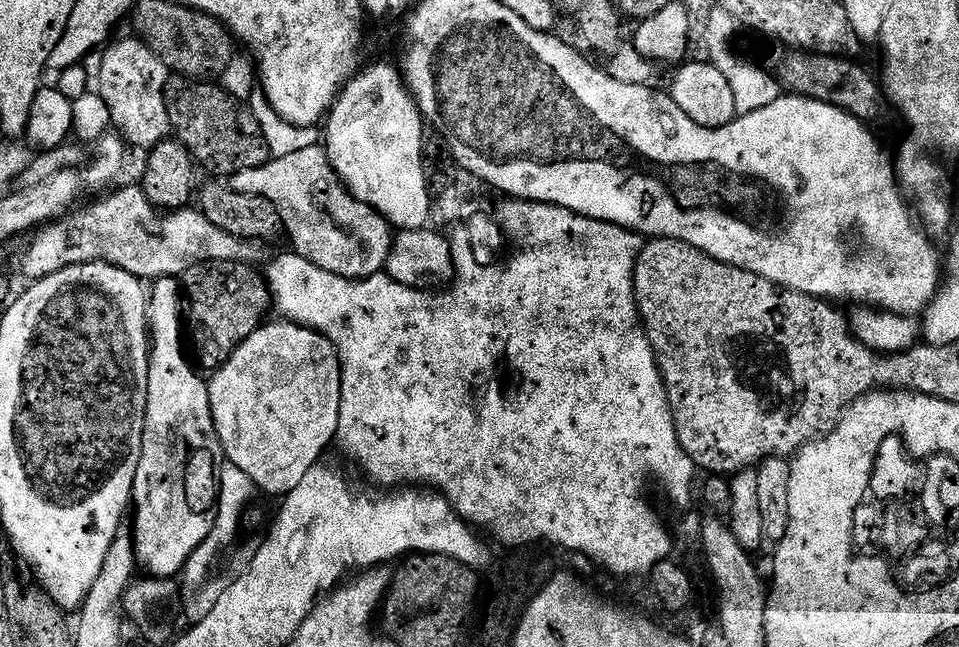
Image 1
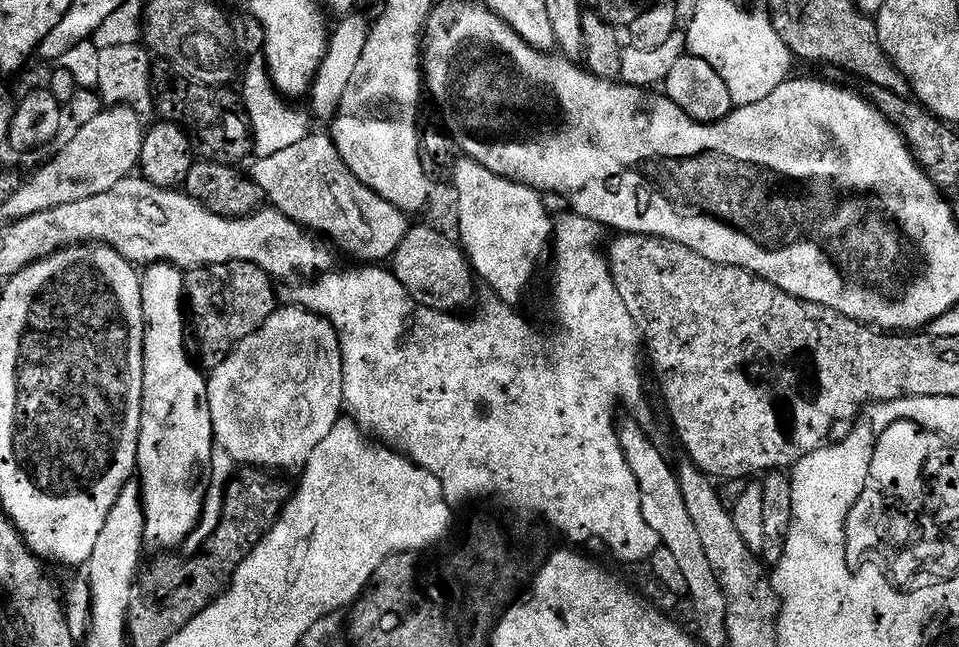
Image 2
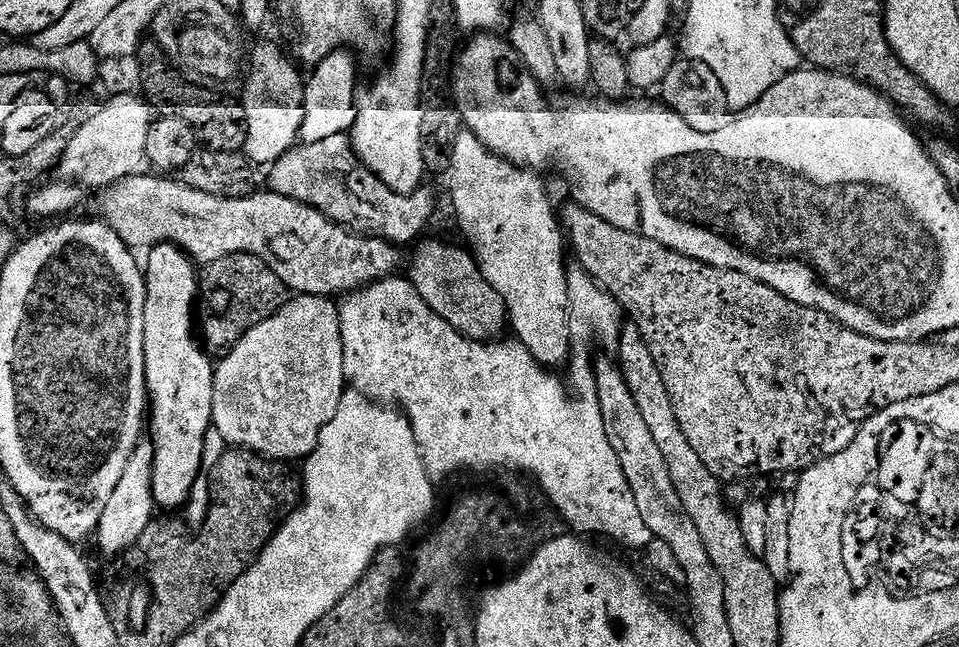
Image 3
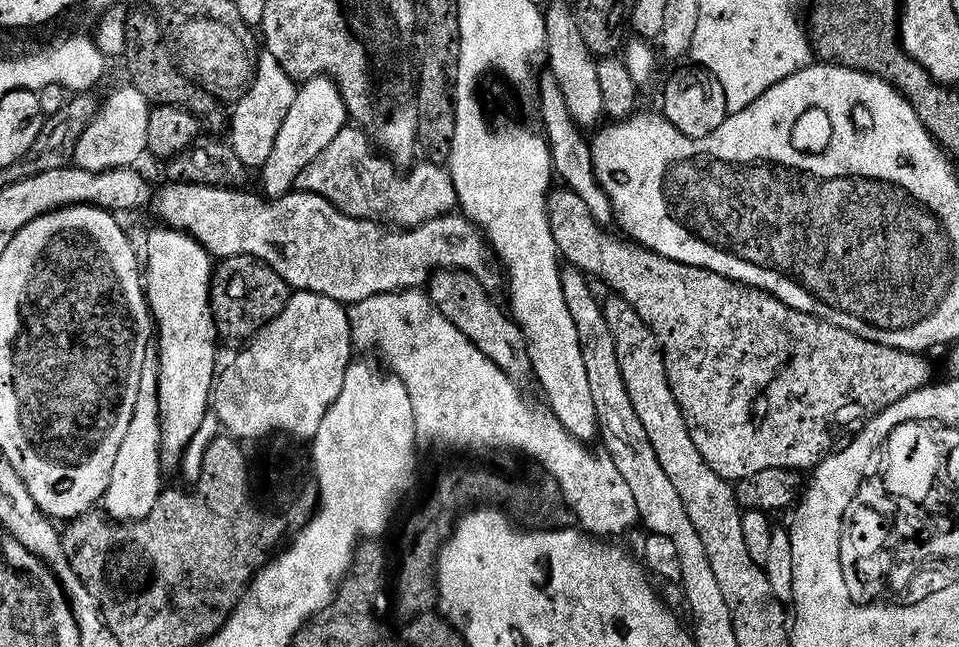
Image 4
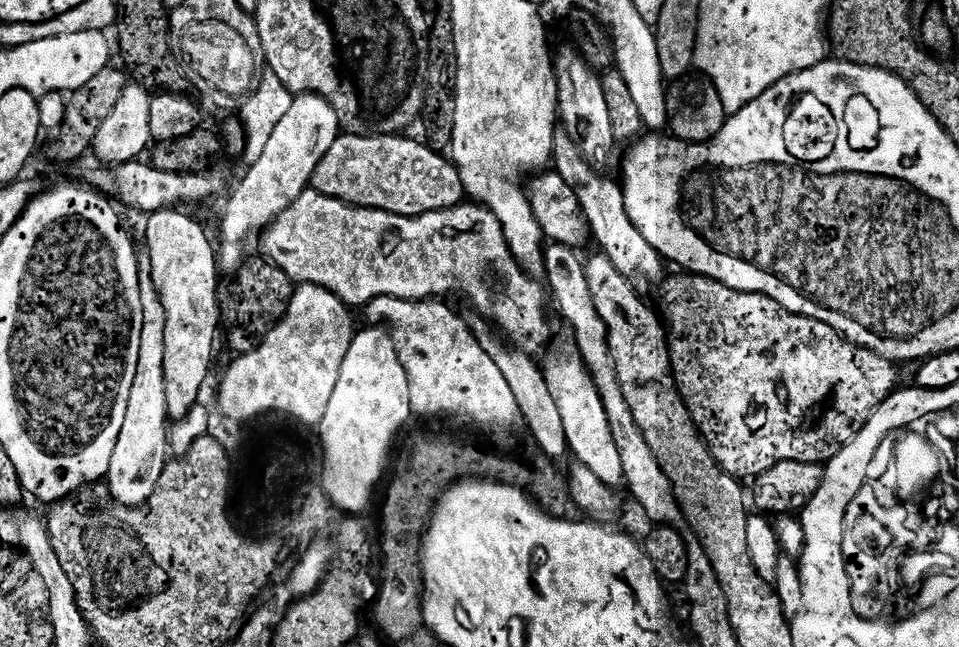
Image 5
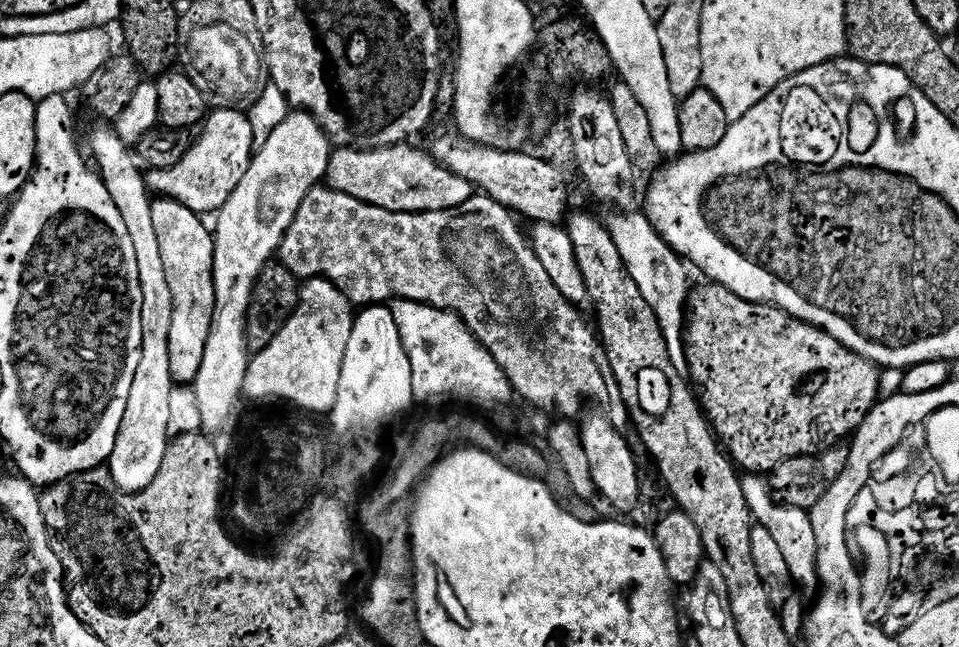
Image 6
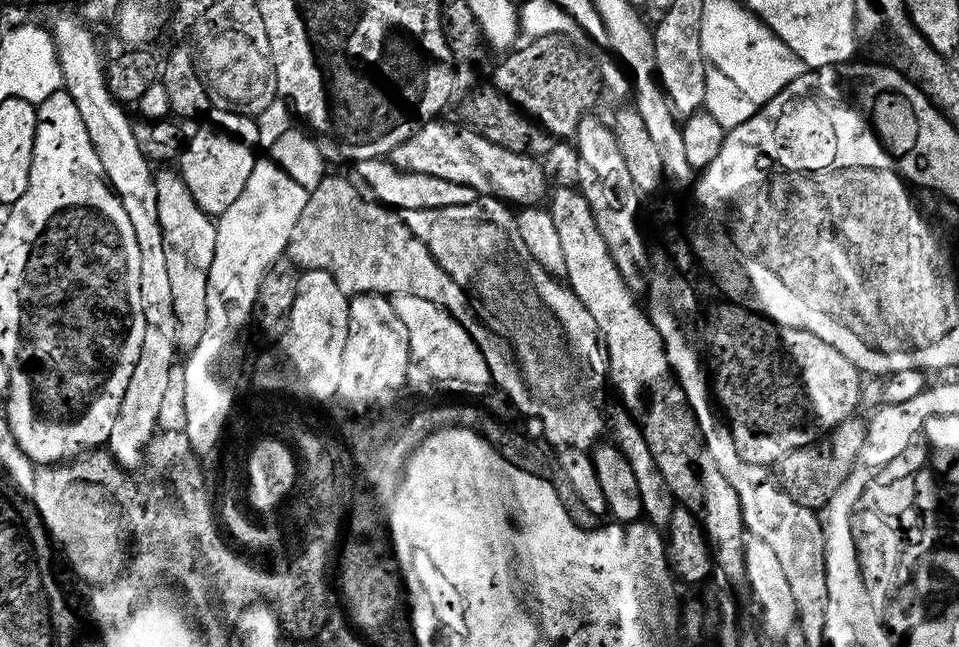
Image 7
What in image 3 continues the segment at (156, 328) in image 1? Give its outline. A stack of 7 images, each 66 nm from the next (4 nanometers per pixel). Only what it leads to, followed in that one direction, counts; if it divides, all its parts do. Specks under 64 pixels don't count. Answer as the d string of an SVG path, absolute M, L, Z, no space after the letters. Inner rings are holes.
M158 244L147 253L148 268L144 272L146 286L146 382L150 405L150 443L154 446L154 474L152 493L157 505L163 508L180 508L192 496L192 487L200 476L204 464L204 443L212 428L212 407L214 406L214 360L192 337L194 332L194 309L198 304L198 268L191 256L174 244Z

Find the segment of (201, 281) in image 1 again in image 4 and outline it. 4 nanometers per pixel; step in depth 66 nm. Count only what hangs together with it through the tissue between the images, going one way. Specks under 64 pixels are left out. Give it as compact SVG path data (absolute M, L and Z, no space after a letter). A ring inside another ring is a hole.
M231 256L229 260L220 260L215 265L212 274L212 317L216 323L216 335L221 345L229 344L230 347L240 350L253 340L282 310L286 310L288 299L292 297L293 289L288 287L269 264L263 264L252 256Z

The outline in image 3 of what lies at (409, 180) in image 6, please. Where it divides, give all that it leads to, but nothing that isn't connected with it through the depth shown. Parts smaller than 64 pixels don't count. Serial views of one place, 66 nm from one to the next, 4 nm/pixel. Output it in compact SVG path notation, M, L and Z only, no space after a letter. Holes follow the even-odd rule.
M344 134L335 136L334 138L326 138L323 142L314 142L313 144L301 143L299 146L291 148L289 152L285 153L284 156L278 158L277 161L274 161L274 163L270 166L269 172L272 173L268 176L267 187L271 189L271 191L282 194L291 200L297 200L298 202L305 204L306 206L310 206L311 208L318 209L323 216L330 218L333 222L335 222L335 224L341 224L343 228L348 228L351 232L359 232L361 236L366 237L379 236L381 240L388 240L390 243L397 246L405 246L404 244L408 243L411 245L413 242L419 241L421 237L425 235L424 227L431 222L432 215L436 212L436 196L430 189L428 189L428 186L421 186L417 188L416 191L410 196L403 196L394 190L390 190L390 186L386 186L386 182L379 180L379 178L377 178L375 174L373 174L371 170L369 170L360 159L358 159L356 156L356 151L352 149L351 139Z

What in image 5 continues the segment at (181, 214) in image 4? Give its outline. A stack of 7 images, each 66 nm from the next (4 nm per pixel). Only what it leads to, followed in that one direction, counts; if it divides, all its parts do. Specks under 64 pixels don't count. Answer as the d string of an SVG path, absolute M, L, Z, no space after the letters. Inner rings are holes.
M309 190L275 222L263 229L263 240L263 255L278 265L297 285L313 284L330 290L346 305L366 306L371 300L383 296L427 300L448 298L444 296L461 292L480 311L479 315L495 325L505 337L516 334L513 340L515 347L529 354L543 353L549 347L548 339L552 336L552 328L548 325L549 293L545 285L540 285L536 281L539 279L529 274L517 260L506 240L502 222L498 222L498 218L483 204L461 202L454 208L443 208L421 216L399 216L373 208L356 208L321 192Z

